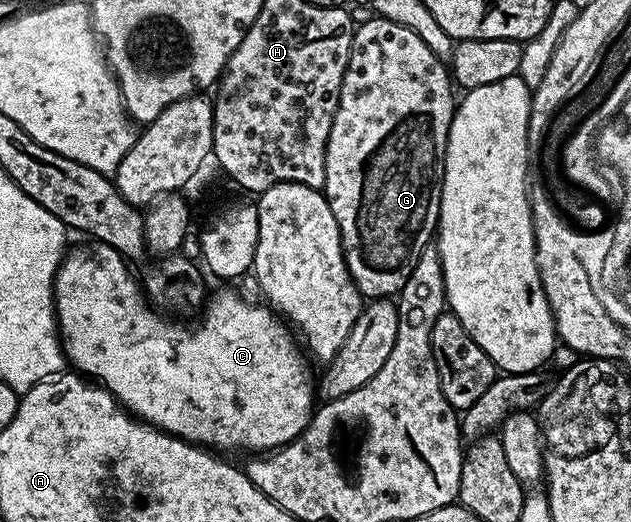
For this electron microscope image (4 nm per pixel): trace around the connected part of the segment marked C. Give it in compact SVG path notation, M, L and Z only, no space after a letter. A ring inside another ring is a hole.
M92 240L87 244L89 246L80 246L77 250L72 248L65 253L64 260L60 263L56 273L57 282L54 284L54 292L56 293L56 325L60 340L64 343L64 356L71 365L73 362L77 366L73 367L81 375L91 376L93 379L99 380L104 389L111 392L120 405L129 414L139 418L140 421L157 426L158 429L164 430L167 434L172 434L176 438L184 438L187 442L195 442L196 445L205 448L215 448L220 452L226 452L224 450L271 452L285 446L287 442L294 441L298 435L304 432L308 427L308 421L312 419L314 413L314 405L312 406L312 400L314 401L314 376L312 378L311 372L308 371L309 359L306 357L297 335L290 329L289 323L281 318L275 310L264 304L251 306L242 295L235 294L232 290L220 290L213 298L211 295L207 299L206 305L203 307L203 310L205 309L204 319L197 326L183 326L180 323L183 321L169 320L161 311L150 305L141 283L137 279L136 282L132 279L132 274L128 271L130 266L124 255L118 253L113 246L108 246L104 242ZM76 278L84 278L84 286L80 286L80 282Z

